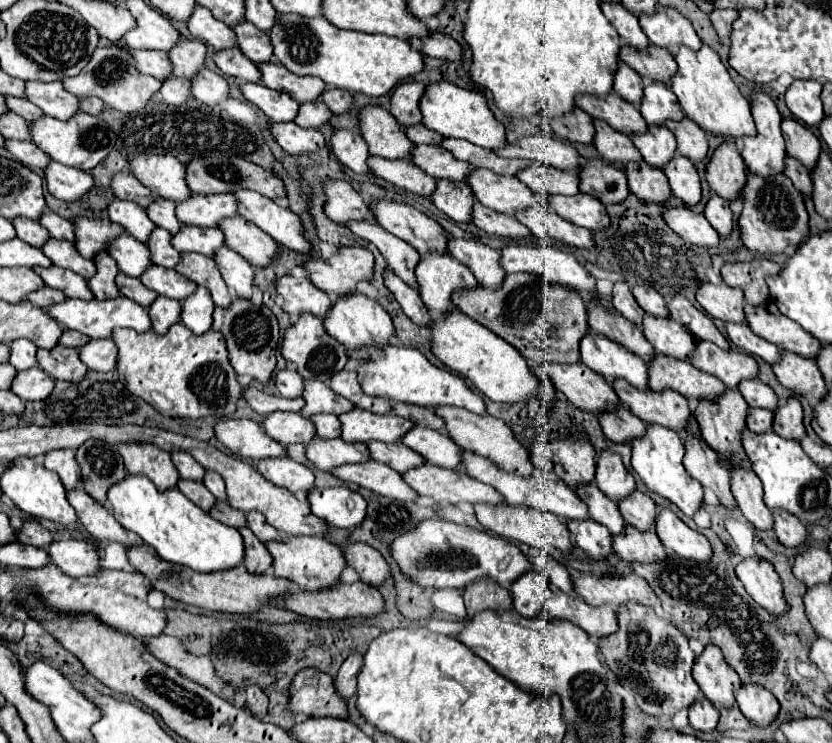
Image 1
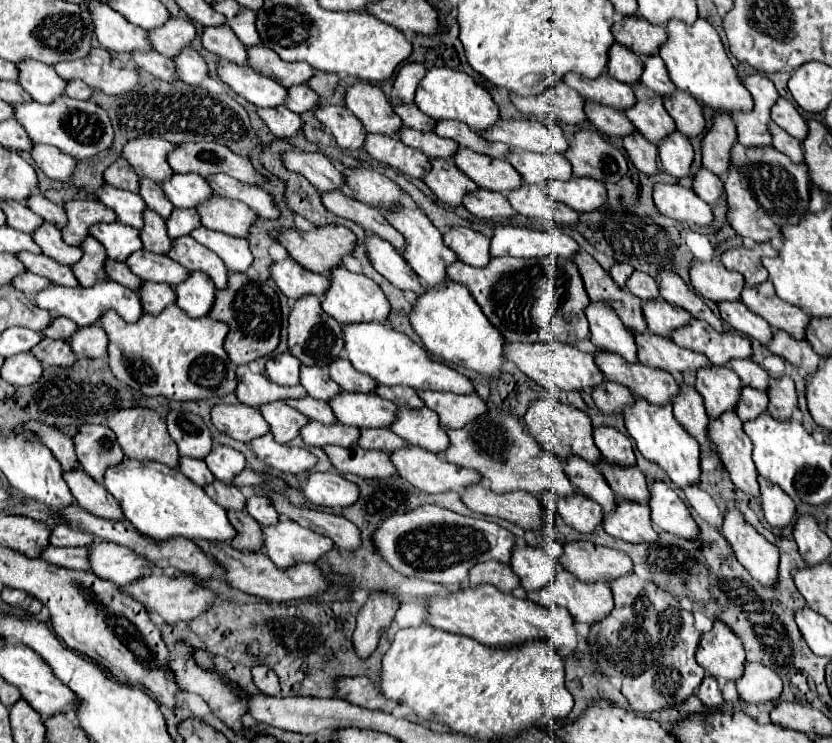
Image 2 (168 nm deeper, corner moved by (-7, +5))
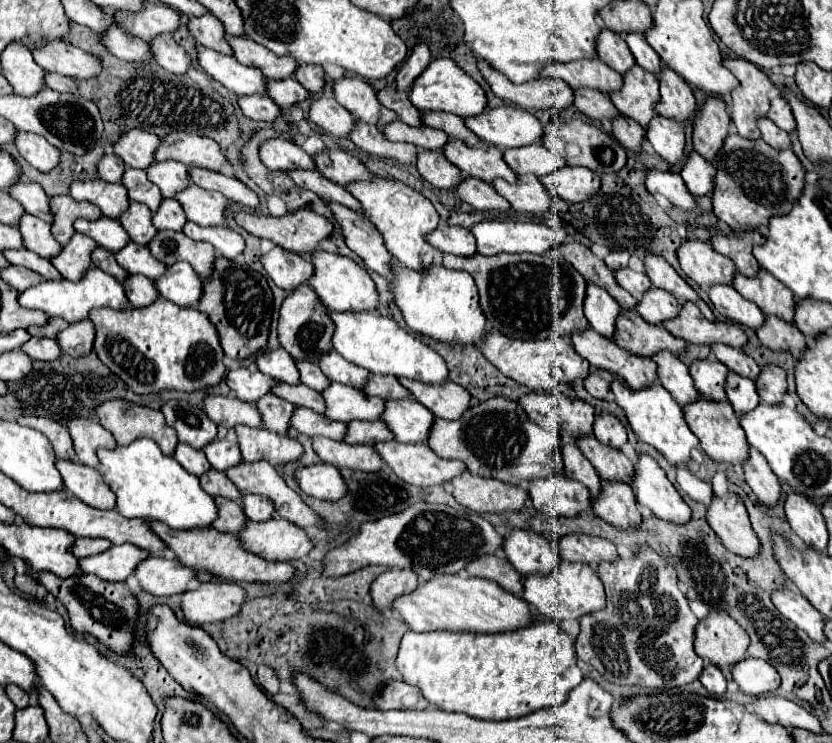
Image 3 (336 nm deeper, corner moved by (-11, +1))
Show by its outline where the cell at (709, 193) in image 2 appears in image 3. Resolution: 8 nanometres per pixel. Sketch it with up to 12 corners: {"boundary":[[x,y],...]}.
{"boundary":[[698,152],[680,172],[694,196],[712,192],[716,168]]}

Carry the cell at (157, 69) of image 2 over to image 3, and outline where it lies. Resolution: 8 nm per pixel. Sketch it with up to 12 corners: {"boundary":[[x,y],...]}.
{"boundary":[[110,26],[100,42],[120,60],[150,60],[144,40]]}

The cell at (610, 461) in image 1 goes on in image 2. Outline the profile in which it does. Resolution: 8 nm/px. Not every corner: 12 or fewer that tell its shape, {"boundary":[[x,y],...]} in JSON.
{"boundary":[[594,428],[606,464],[636,466],[632,442],[616,428]]}

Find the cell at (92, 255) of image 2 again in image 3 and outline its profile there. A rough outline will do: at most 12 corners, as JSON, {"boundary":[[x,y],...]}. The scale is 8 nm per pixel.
{"boundary":[[76,232],[50,262],[76,282],[92,266],[96,242]]}

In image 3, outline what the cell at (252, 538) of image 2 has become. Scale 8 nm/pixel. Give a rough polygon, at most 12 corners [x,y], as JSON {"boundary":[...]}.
{"boundary":[[216,496],[218,518],[212,526],[238,534],[246,522],[238,502]]}

